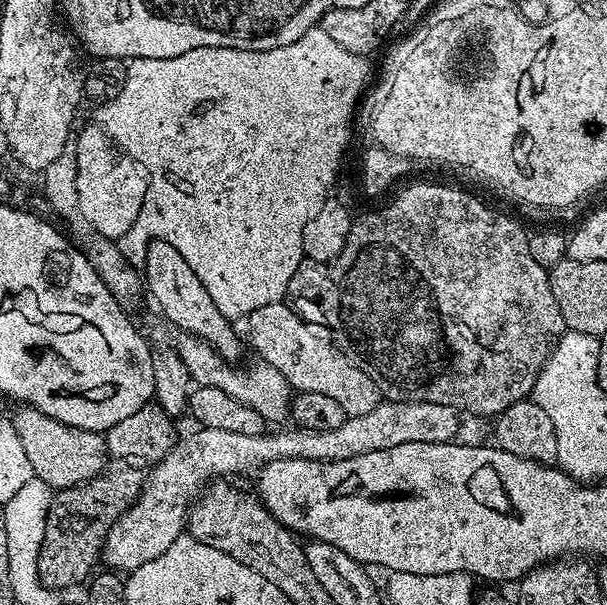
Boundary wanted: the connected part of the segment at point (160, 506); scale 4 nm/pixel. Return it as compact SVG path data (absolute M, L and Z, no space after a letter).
M384 400L373 411L366 415L348 417L334 431L309 431L298 427L290 427L284 433L264 431L257 435L243 435L232 431L213 430L195 427L188 437L180 436L174 447L162 457L151 469L147 482L129 508L113 523L109 535L103 544L102 564L111 571L130 571L157 559L157 555L165 555L169 547L178 537L184 536L187 524L187 511L196 497L206 490L212 478L227 479L230 473L243 473L246 469L258 470L268 465L273 459L282 457L304 457L318 461L336 461L349 459L353 455L361 455L369 451L381 451L389 447L397 447L397 443L451 443L459 433L460 410L449 407L445 403L425 403L424 401L388 401Z

